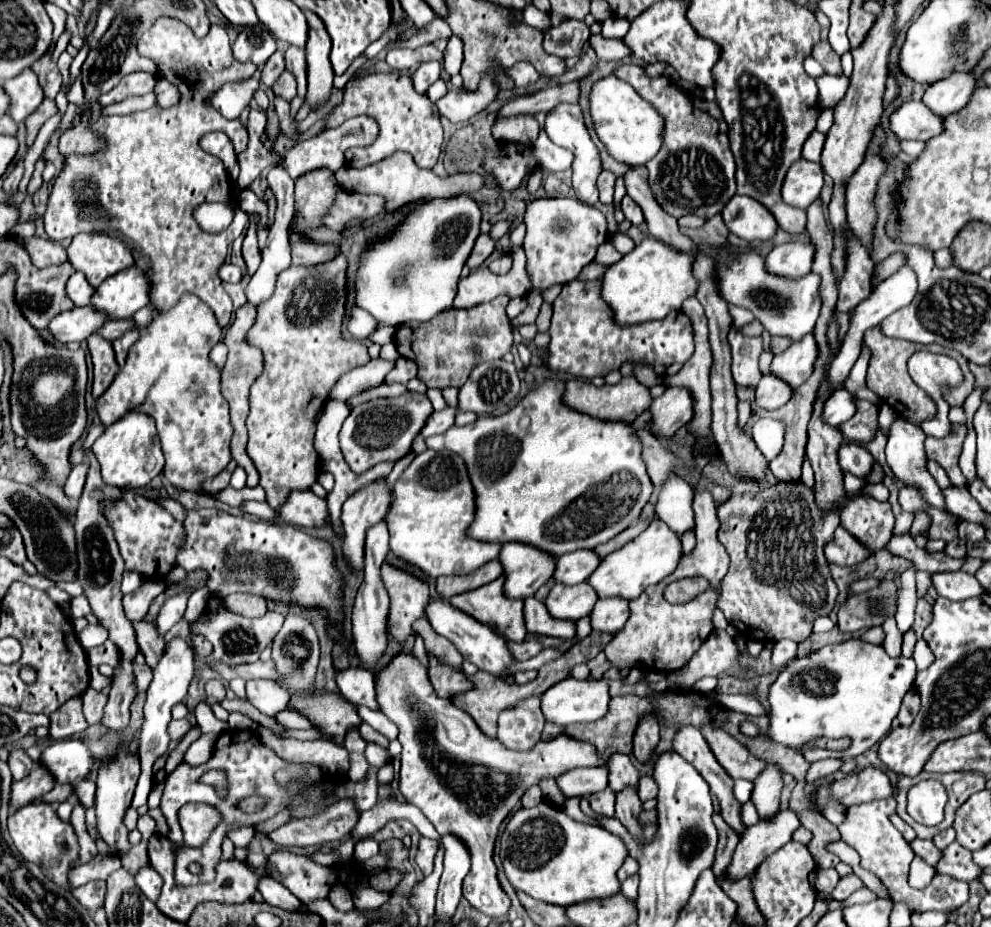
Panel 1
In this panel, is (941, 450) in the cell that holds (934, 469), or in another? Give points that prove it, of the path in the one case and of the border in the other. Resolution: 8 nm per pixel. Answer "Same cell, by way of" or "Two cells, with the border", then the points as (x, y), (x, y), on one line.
Two cells, with the border (927, 460), (936, 461), (936, 463), (939, 463), (944, 468), (944, 471), (946, 471), (948, 477), (950, 478), (951, 486)

